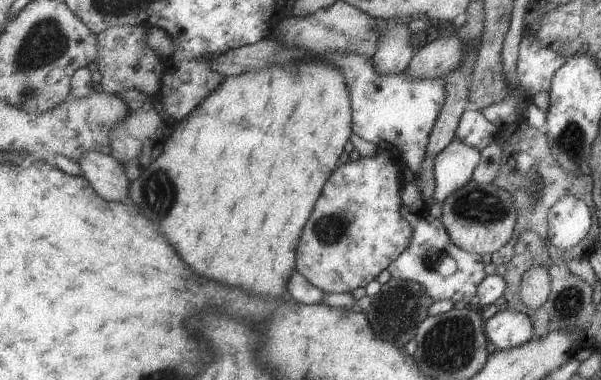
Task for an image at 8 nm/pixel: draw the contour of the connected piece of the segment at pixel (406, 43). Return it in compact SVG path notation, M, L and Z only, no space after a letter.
M395 22L387 25L387 31L381 31L373 55L372 66L383 76L404 72L415 49L410 43L412 32L407 29L408 22Z

